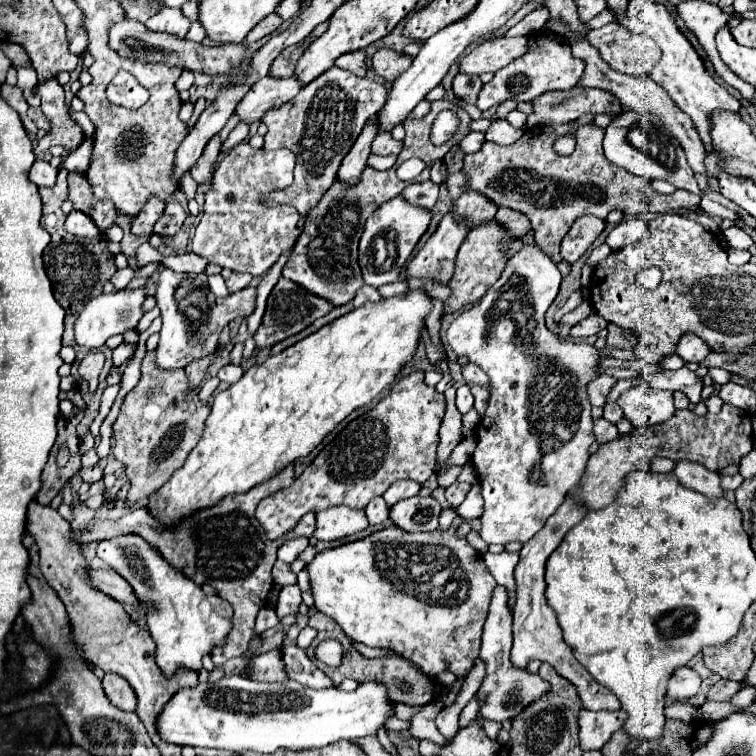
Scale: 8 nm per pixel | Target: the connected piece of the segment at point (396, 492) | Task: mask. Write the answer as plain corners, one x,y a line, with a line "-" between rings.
397,480
397,482
393,482
393,484
385,490
383,498
385,498
385,502
387,502
389,506
393,506
393,504
397,504
397,502
403,500
403,498
411,498
411,496
419,494
419,490
421,490
421,484
415,482
415,480

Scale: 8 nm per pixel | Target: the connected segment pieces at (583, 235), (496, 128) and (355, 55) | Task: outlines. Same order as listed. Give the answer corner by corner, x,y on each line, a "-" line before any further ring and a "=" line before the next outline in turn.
597,216
579,218
561,242
563,260
569,264
577,262
585,254
585,250
599,238
603,228
605,228
605,222
599,220
=
493,120
493,124
485,132
485,140
497,142
497,144
511,144
511,142
517,142
521,134
523,130
511,126
507,120
=
357,50
357,52
341,54
341,56
335,60
335,66
343,68
343,70
349,70
349,72
353,72
355,76
365,76
365,72
367,72
365,52
363,52
363,50

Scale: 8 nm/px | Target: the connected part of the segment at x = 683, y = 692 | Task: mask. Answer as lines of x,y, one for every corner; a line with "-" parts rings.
683,666
683,668
679,668
679,672
675,672
675,676
671,676
667,694
673,700
687,700
697,694
699,686
701,686
701,676
693,668

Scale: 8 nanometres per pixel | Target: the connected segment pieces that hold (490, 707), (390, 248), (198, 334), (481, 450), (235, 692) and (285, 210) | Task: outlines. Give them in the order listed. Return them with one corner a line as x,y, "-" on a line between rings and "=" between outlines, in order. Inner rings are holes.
497,586
491,596
489,616
485,620
485,630
483,630
483,646
481,646
481,654
479,654
479,656
483,656
483,660
487,660
487,676
477,692
477,696
481,698
479,716
493,718
499,722
511,720
515,714
519,714
519,710
523,710
527,704
531,704
539,696
543,696
543,692
547,692
547,686
549,686
539,676
533,676
527,670
511,668
509,650
513,644
513,612
511,612
507,600
509,600
507,588
=
395,196
381,204
373,216
365,222
363,236
359,242
359,266
363,272
363,278
369,286
381,286
389,282
397,282
403,274
403,266
407,258
411,256
415,244
425,234
431,220
431,212
425,208
415,208
413,204
407,204
403,196
=
159,268
155,298
163,318
163,328
159,332
161,338
157,346
157,364
163,368
185,368
193,360
193,356
207,356
215,352
223,326
239,316
249,316
255,308
253,286
233,292
227,298
217,298
209,290
205,274
179,274
171,268
=
533,242
533,244
523,244
523,248
513,254
501,274
501,280
495,282
487,294
475,304
471,306
469,310
465,310
459,318
453,320
453,324
449,326
447,330
447,342
449,346
455,350
457,356
467,356
473,364
477,364
491,380
491,388
495,394
491,394
489,398
489,410
487,410
487,416
481,420
479,428
477,428
477,448
473,452
473,464
477,468
477,476
479,476
479,482
481,482
481,488
483,488
483,500
485,500
485,506
483,506
483,514
481,514
481,538
487,542
487,544
509,544
509,542
527,542
529,538
533,538
545,524
545,520
559,508
559,504
565,500
565,496
581,482
583,478
583,472
587,468
587,460
589,460
589,446
595,442
595,436
593,436
593,420
591,420
591,404
589,404
589,398
587,398
587,382
591,380
591,376
595,374
595,368
597,368
597,350
591,346
591,344
573,344
573,342
561,342
555,338
553,332
547,330
545,326
545,312
547,308
551,306
551,302
555,300
557,292
559,292
559,284
561,284
561,274
555,266
555,262
543,252
543,248
-
511,310
523,310
523,320
515,320
513,318
513,312
=
239,674
239,676
223,676
215,684
199,682
195,688
181,688
163,706
163,712
155,720
155,728
165,742
173,742
179,746
201,746
201,748
205,746
205,748
221,748
229,752
243,752
243,750
275,752
281,746
291,750
307,750
307,748
323,748
341,738
357,740
363,736
377,736
379,728
385,728
387,720
393,716
395,716
395,702
391,702
387,686
377,680
365,680
353,692
341,692
337,688
313,690
293,680
289,680
287,684
255,682
=
247,142
237,144
219,164
213,174
211,188
205,196
203,218
195,228
191,250
201,258
231,268
235,272
249,272
263,276
283,252
295,246
299,238
299,212
293,206
277,204
265,206
261,196
283,190
293,180
295,154
281,150
255,150

